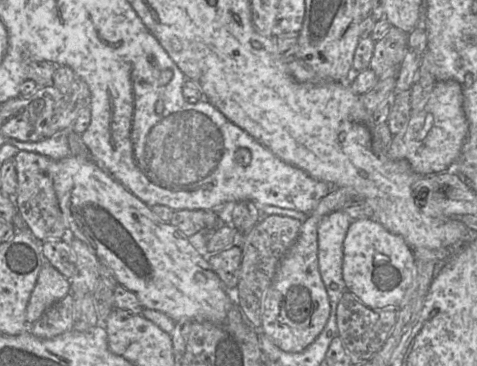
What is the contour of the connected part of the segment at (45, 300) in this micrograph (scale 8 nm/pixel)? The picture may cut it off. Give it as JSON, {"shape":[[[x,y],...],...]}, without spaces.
{"shape":[[[50,262],[43,264],[28,302],[26,311],[28,323],[33,324],[50,306],[69,293],[71,293],[70,280]]]}

